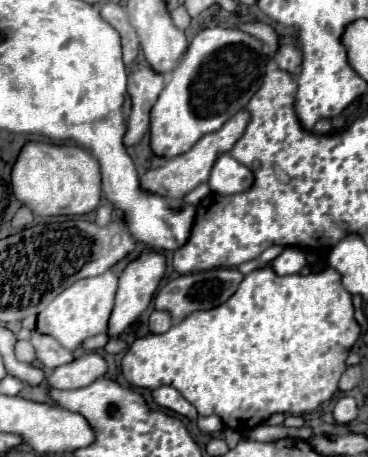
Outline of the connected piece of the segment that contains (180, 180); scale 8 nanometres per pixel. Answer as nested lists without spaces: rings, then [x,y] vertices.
[[[241,110],[237,112],[233,118],[229,118],[217,132],[211,132],[211,134],[205,134],[189,152],[181,154],[181,156],[175,156],[171,160],[163,160],[159,162],[157,166],[149,168],[143,176],[141,176],[141,190],[145,192],[151,192],[151,194],[159,194],[159,196],[165,196],[169,200],[179,200],[183,198],[187,192],[191,192],[197,184],[203,184],[207,182],[209,178],[209,172],[213,168],[213,160],[221,154],[221,152],[229,152],[233,148],[233,144],[241,138],[241,134],[245,132],[245,126],[249,122],[249,112]]]

